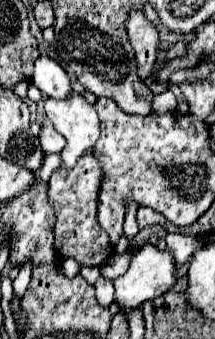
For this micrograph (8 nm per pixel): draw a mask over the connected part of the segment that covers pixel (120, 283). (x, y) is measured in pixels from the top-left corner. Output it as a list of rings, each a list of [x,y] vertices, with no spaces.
[[[145,243],[145,245],[141,247],[141,251],[133,257],[127,273],[121,275],[121,277],[117,277],[117,279],[113,279],[115,303],[117,303],[121,309],[139,309],[145,301],[163,295],[163,293],[175,283],[175,279],[177,279],[175,263],[173,263],[173,259],[171,259],[169,251]]]

